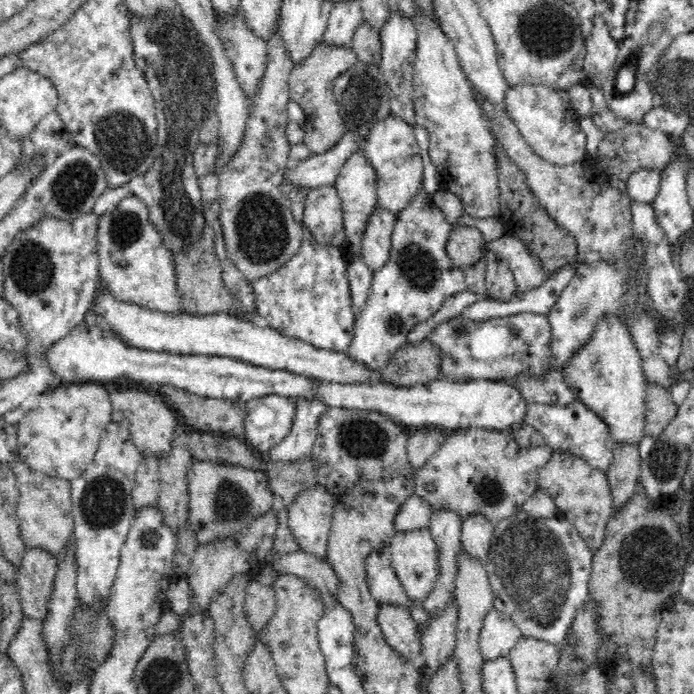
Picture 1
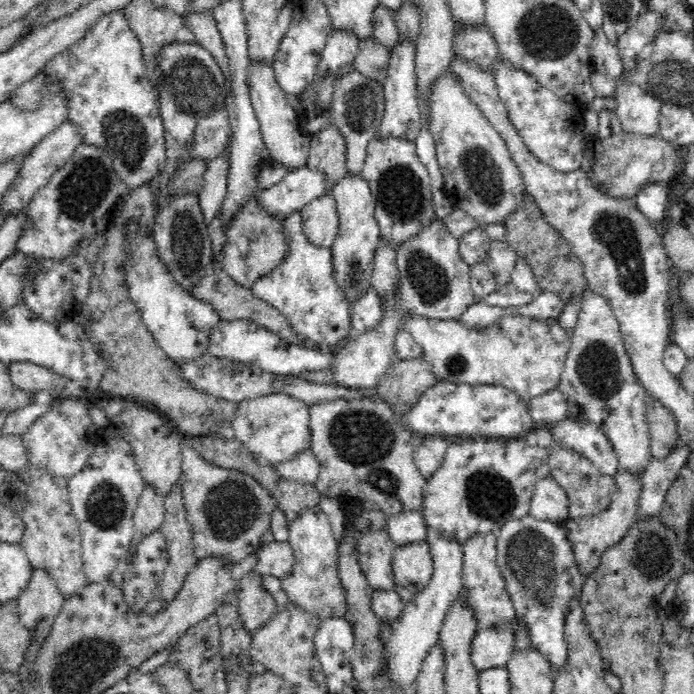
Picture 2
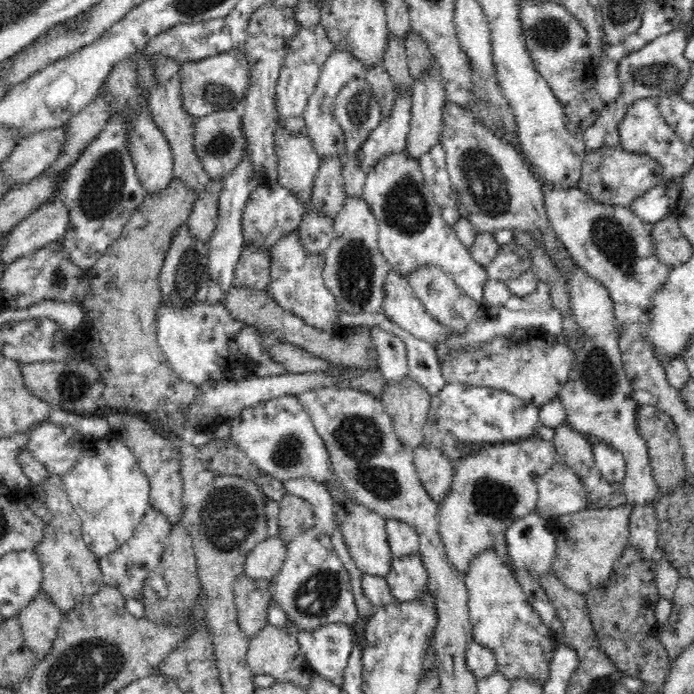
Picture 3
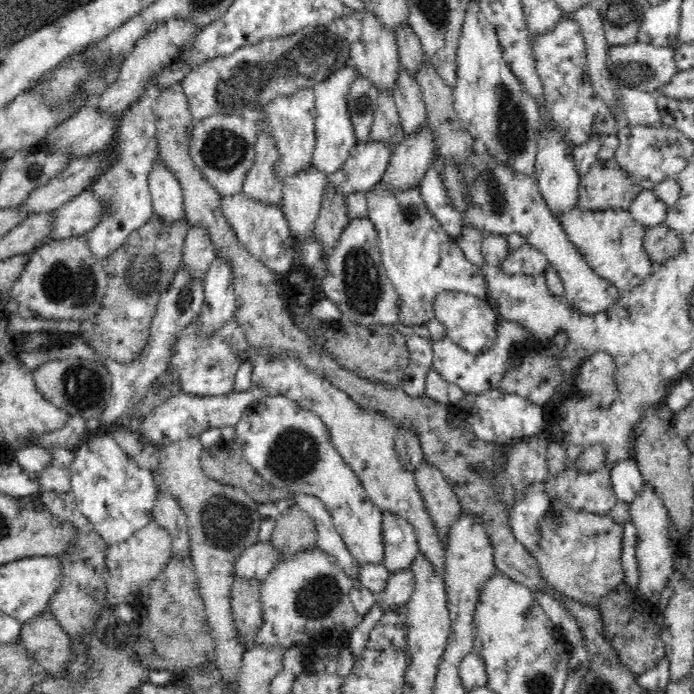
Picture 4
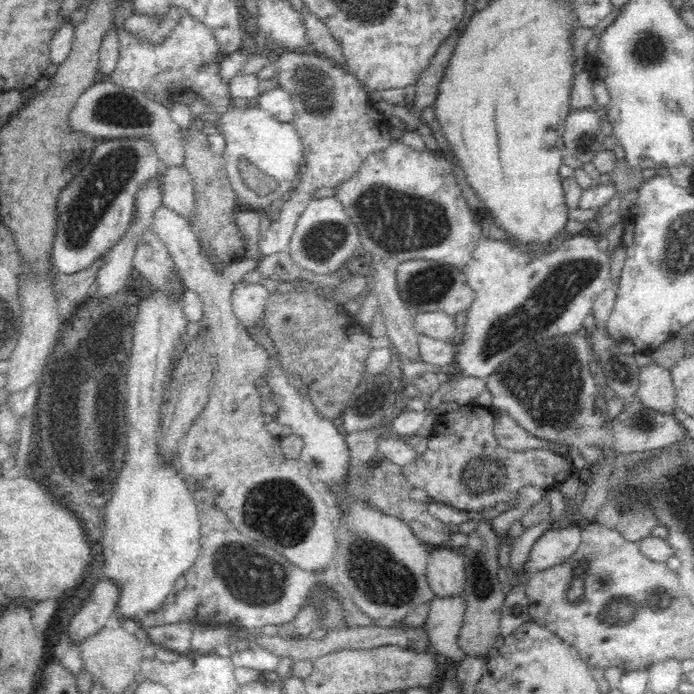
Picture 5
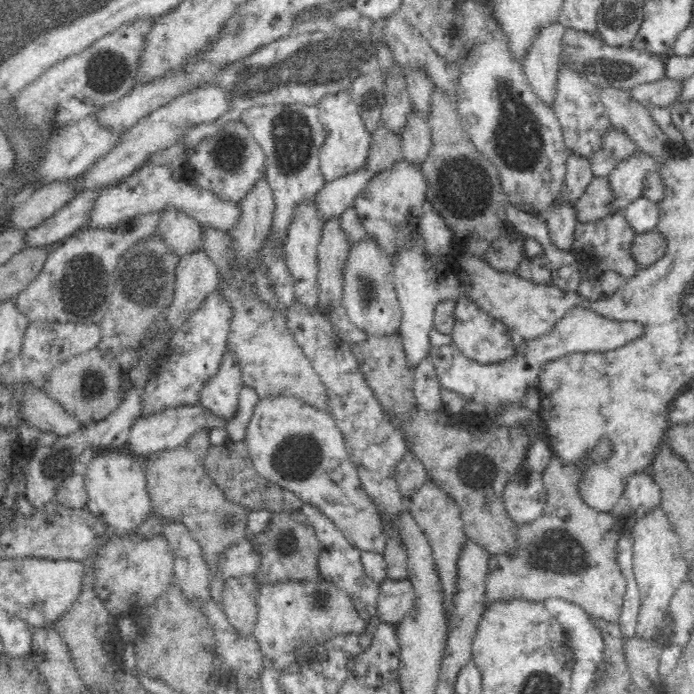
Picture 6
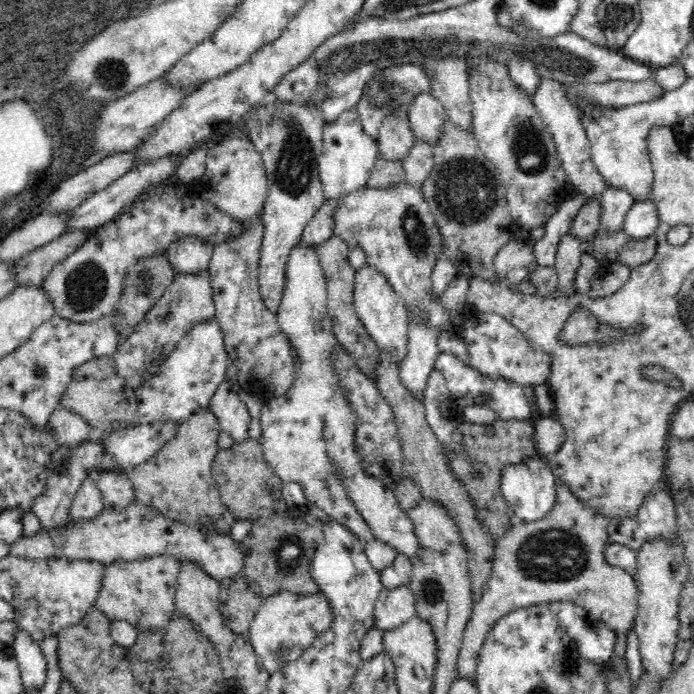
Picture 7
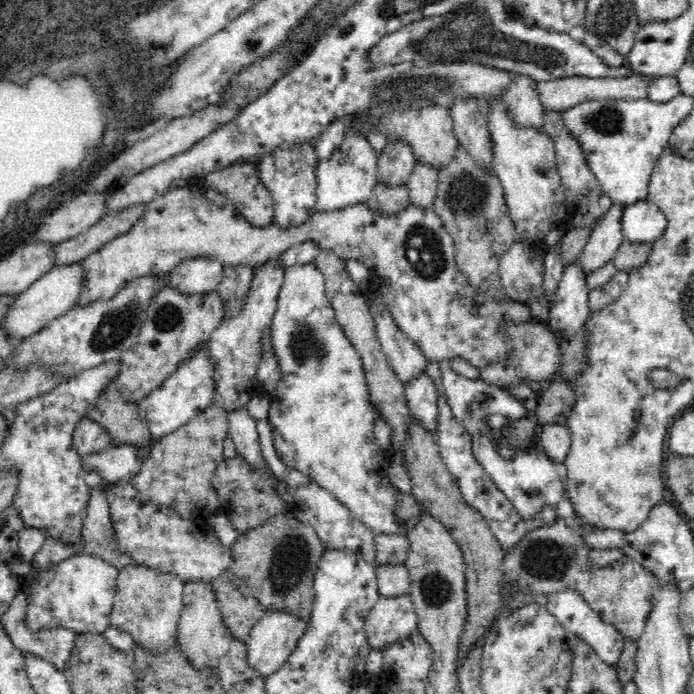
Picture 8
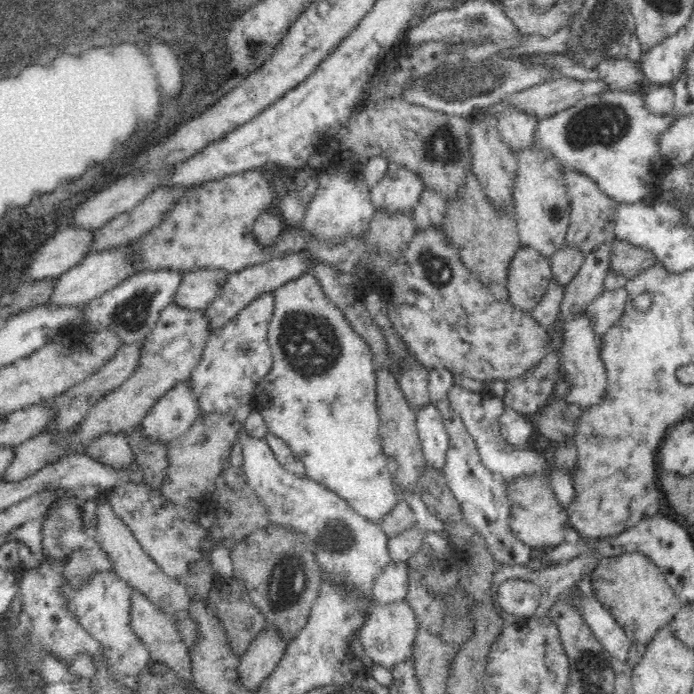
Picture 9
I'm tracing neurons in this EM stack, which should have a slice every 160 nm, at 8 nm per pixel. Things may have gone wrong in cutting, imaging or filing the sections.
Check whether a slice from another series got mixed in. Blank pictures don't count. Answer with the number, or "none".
5

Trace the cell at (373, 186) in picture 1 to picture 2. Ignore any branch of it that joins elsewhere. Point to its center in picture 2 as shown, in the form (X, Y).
(359, 238)

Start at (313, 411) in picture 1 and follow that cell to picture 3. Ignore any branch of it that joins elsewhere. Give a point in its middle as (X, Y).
(324, 510)

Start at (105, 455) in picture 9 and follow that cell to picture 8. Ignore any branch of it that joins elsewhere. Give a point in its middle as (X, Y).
(89, 437)

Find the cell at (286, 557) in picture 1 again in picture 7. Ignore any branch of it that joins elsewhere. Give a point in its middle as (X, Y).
(139, 532)

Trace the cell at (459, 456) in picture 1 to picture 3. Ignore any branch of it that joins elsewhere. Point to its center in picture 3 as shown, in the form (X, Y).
(494, 486)

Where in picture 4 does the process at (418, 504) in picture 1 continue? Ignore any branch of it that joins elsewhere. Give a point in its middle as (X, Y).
(401, 547)

